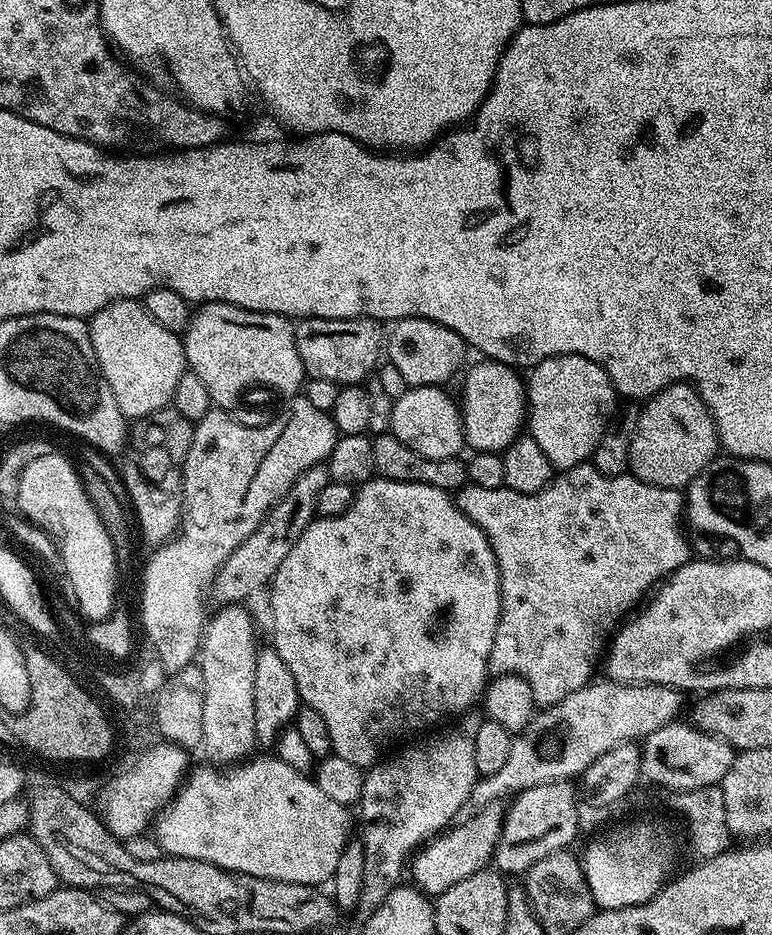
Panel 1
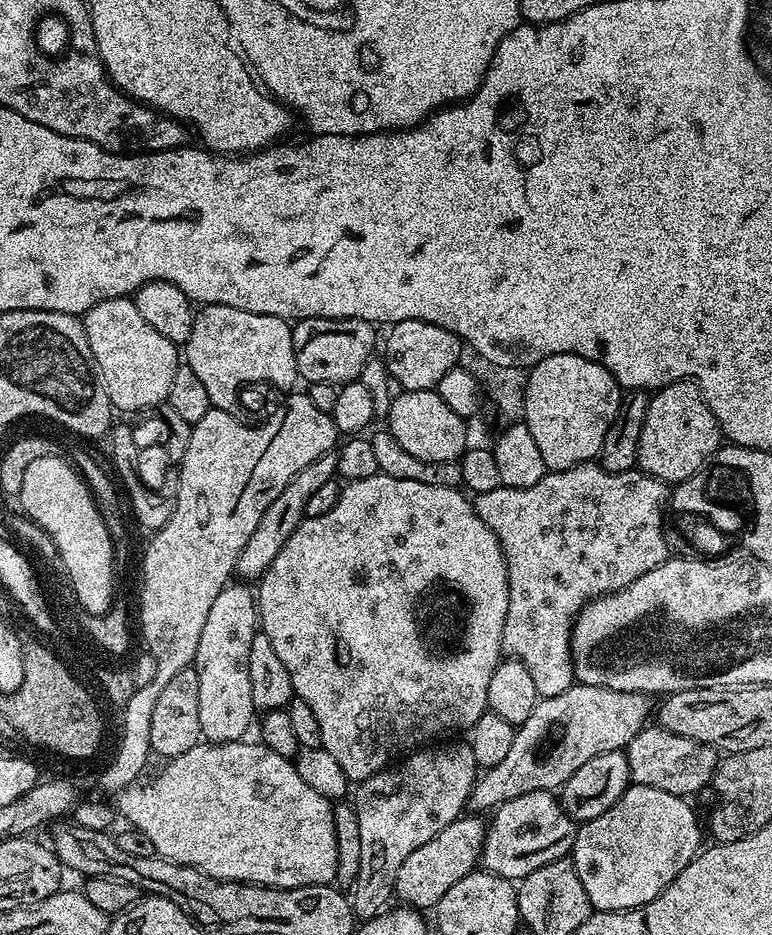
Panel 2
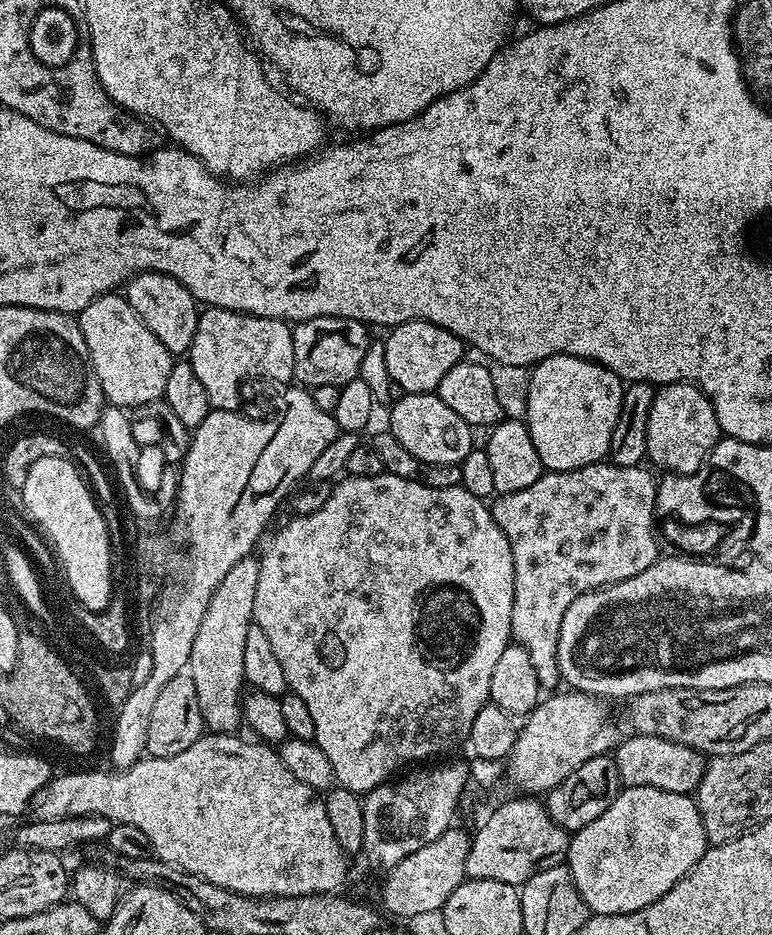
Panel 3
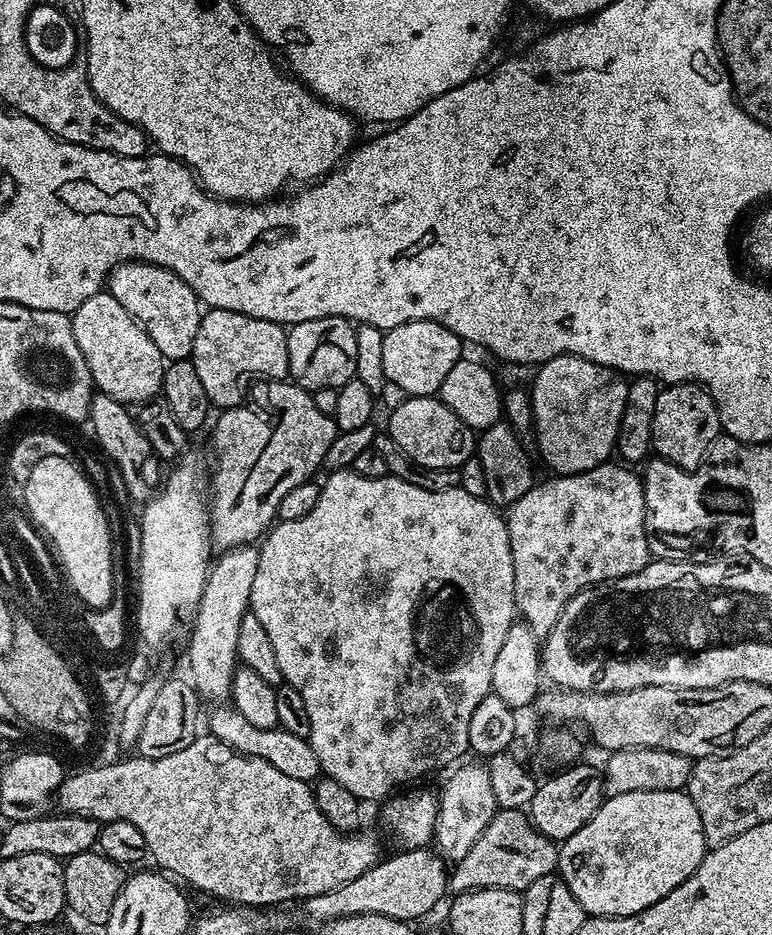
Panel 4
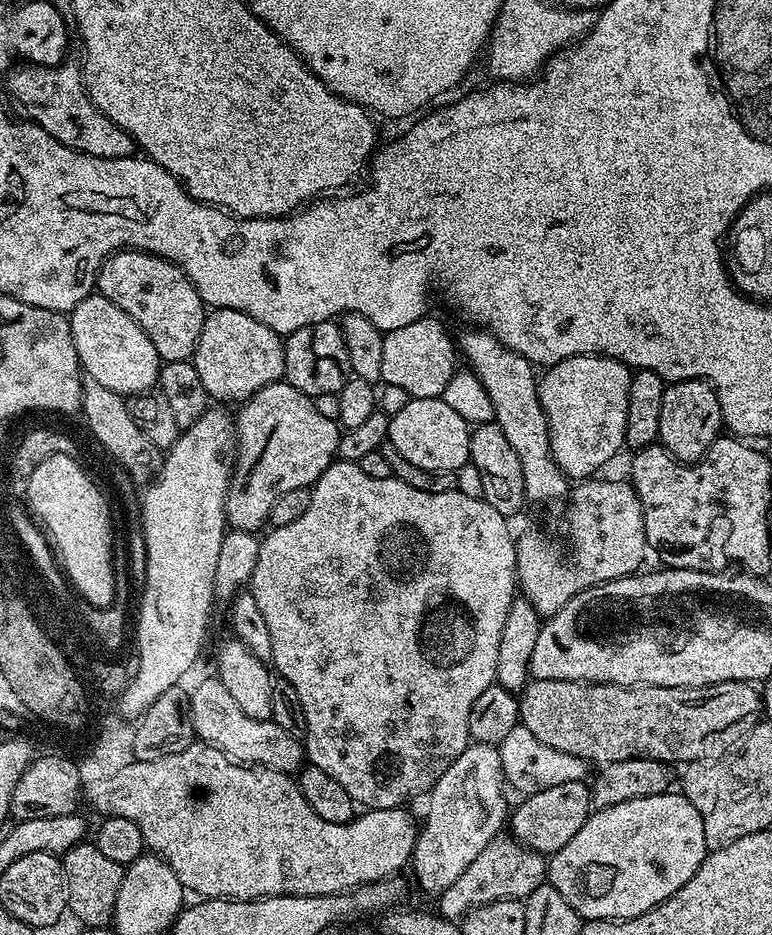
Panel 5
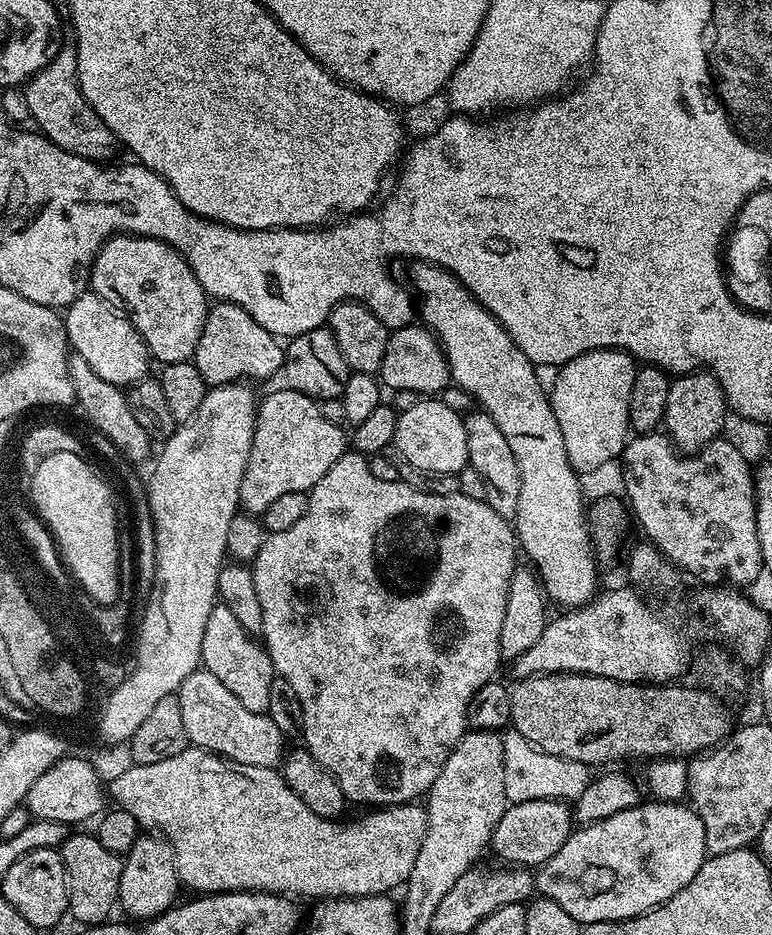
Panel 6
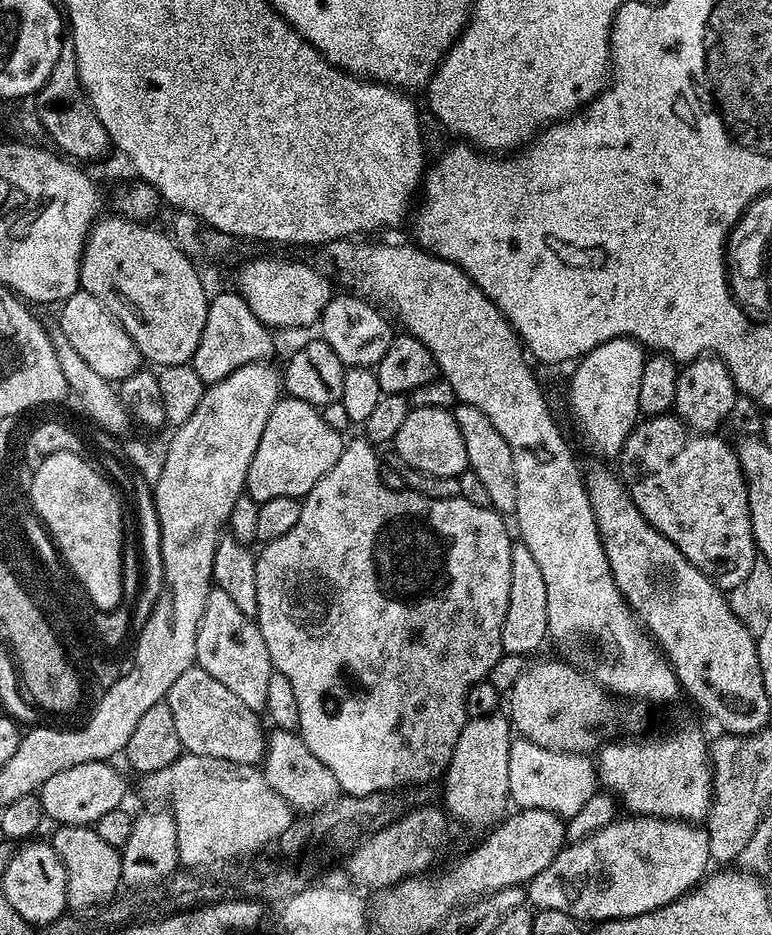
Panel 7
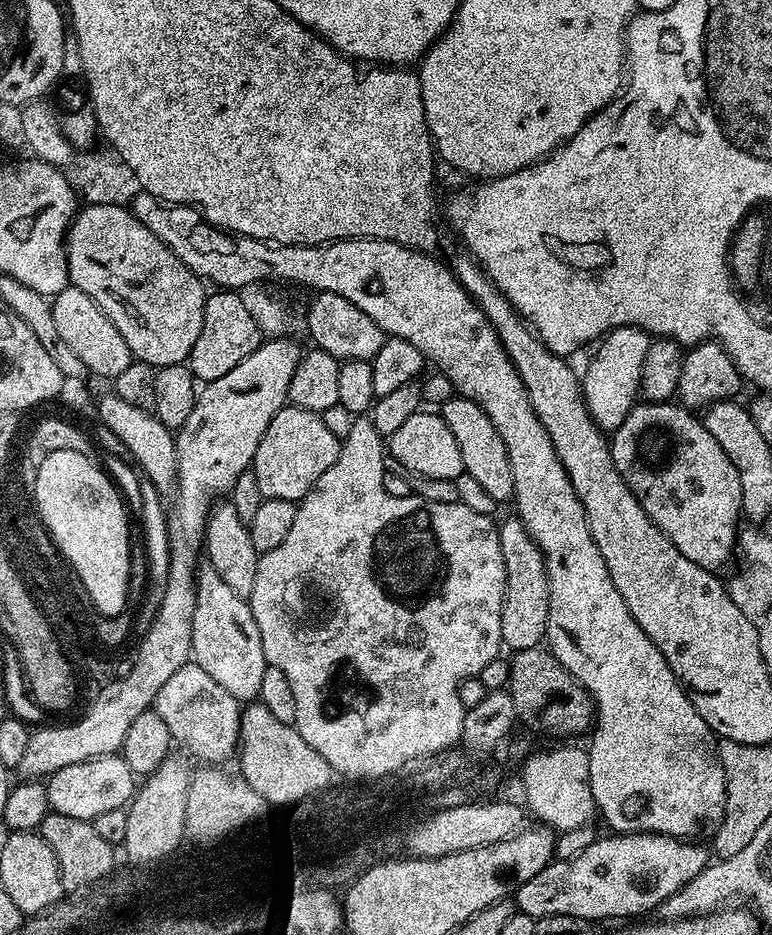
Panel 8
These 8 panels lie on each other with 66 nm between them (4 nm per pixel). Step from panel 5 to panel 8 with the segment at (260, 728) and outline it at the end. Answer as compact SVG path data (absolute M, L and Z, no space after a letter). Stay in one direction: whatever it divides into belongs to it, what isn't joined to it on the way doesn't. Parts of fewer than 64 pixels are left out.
M195 662L183 664L174 670L174 678L158 690L154 710L170 729L173 741L189 748L200 762L224 762L227 756L235 757L240 742L241 701L235 700L202 666Z

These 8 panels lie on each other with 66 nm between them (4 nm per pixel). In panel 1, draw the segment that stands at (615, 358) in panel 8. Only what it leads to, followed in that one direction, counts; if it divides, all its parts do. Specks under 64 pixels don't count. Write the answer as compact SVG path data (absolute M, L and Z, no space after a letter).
M547 356L535 365L526 376L526 432L538 442L542 454L551 462L553 469L563 470L591 461L592 451L598 446L612 414L618 407L618 393L610 382L606 370L590 358L581 356Z

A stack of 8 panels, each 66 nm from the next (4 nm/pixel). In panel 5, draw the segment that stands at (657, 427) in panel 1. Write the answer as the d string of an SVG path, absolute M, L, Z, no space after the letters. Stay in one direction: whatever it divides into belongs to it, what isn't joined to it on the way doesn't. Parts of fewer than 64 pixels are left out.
M677 380L669 383L664 390L662 398L662 418L658 418L659 443L671 454L675 460L682 464L695 464L703 460L712 448L712 443L721 435L722 410L718 406L716 390L706 380Z

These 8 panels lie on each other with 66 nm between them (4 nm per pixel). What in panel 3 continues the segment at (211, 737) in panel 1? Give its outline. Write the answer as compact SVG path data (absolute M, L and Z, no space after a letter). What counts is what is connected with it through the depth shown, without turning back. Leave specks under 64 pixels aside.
M249 558L238 562L222 578L218 590L214 590L214 598L210 598L210 606L206 606L206 618L198 626L194 650L190 650L186 672L198 690L198 706L207 731L212 734L232 734L242 724L242 697L246 692L243 654L246 630L254 623L252 611L259 569L259 559Z

